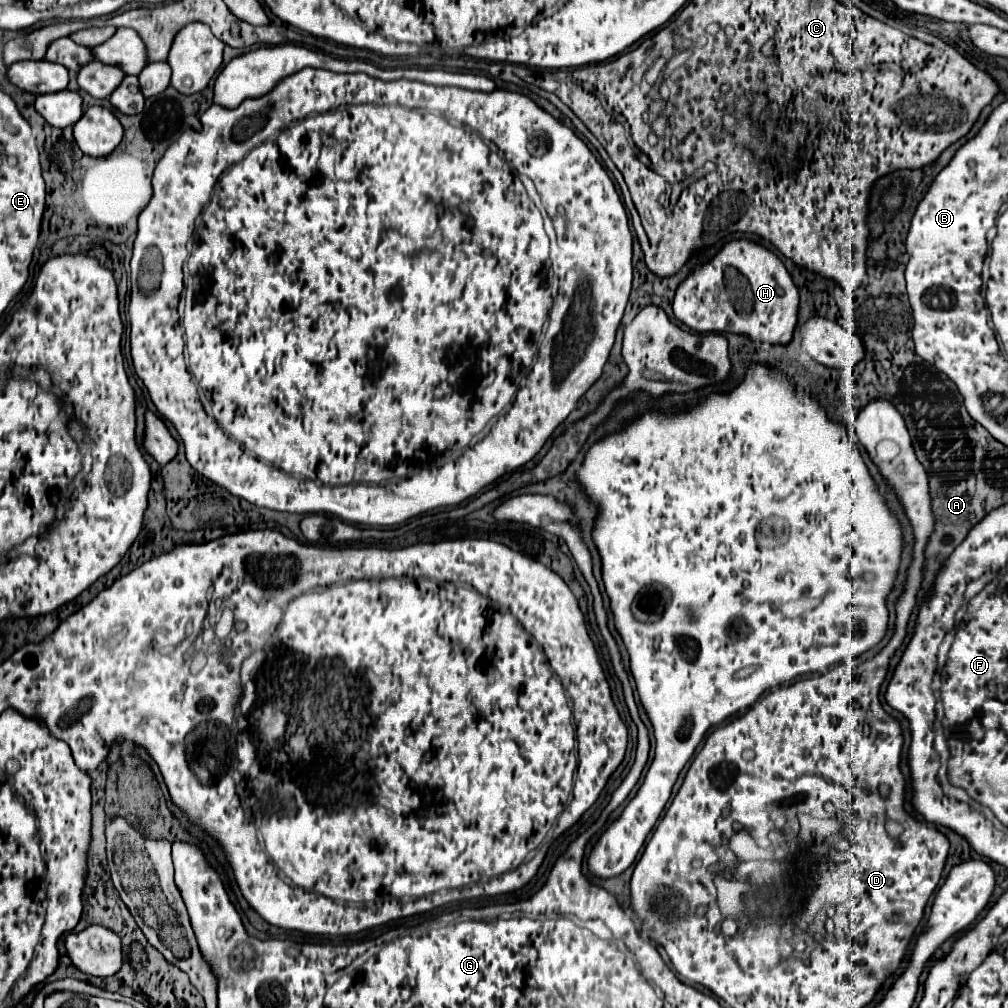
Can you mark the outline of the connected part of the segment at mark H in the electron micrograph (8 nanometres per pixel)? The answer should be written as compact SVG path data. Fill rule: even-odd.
M734 239L706 263L696 265L678 285L674 295L674 315L698 333L744 333L754 341L788 343L798 315L798 289L784 263L764 245ZM726 269L736 269L736 277L724 279Z

